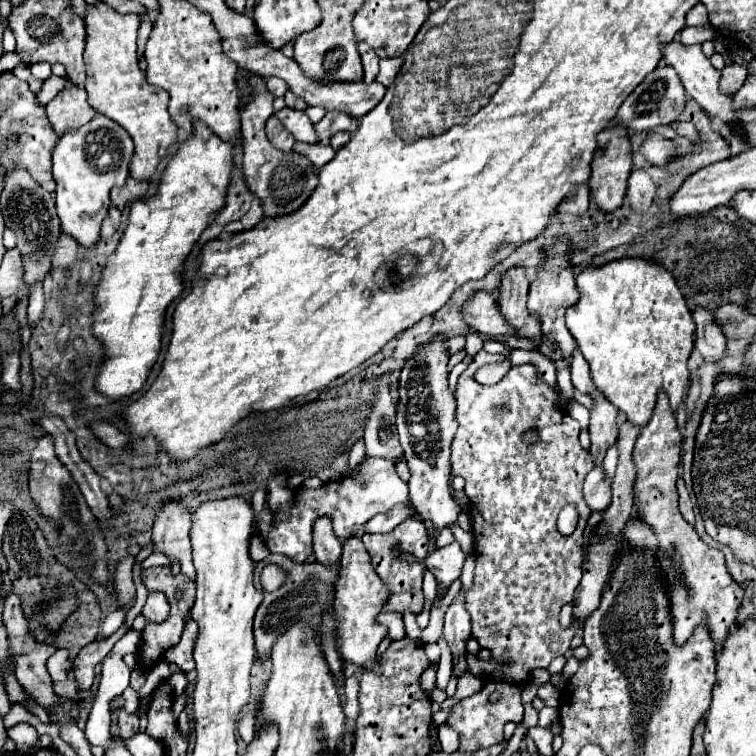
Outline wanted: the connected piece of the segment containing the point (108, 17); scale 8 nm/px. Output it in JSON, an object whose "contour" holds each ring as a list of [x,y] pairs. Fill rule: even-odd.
{"contour":[[[100,1],[96,5],[88,5],[84,13],[84,25],[86,25],[84,87],[88,93],[88,103],[98,113],[110,117],[130,133],[134,141],[130,175],[134,179],[150,179],[156,171],[156,165],[166,155],[166,149],[172,143],[176,143],[176,125],[168,113],[168,93],[160,87],[148,85],[146,75],[138,67],[136,37],[140,19],[134,15],[120,15],[116,13],[116,9]]]}

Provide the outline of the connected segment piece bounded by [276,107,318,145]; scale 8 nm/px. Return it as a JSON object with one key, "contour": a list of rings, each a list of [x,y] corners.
{"contour":[[[284,107],[282,111],[276,113],[280,117],[280,121],[286,125],[286,129],[290,129],[296,137],[296,141],[302,141],[302,143],[318,143],[318,135],[314,131],[314,123],[306,117],[304,111],[294,111],[294,109],[288,109]]]}

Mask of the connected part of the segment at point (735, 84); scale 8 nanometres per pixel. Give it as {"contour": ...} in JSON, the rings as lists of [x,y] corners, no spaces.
{"contour":[[[732,63],[732,65],[726,65],[724,71],[722,71],[722,91],[730,91],[730,93],[736,93],[744,81],[746,81],[746,75],[748,75],[748,69],[744,65],[738,65],[738,63]]]}

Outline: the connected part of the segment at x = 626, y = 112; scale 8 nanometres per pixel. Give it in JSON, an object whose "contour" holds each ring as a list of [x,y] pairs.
{"contour":[[[660,65],[628,95],[628,99],[618,109],[618,115],[612,121],[612,125],[624,125],[630,131],[648,131],[658,125],[674,123],[678,115],[686,109],[686,103],[688,103],[688,97],[678,73],[670,65]]]}

